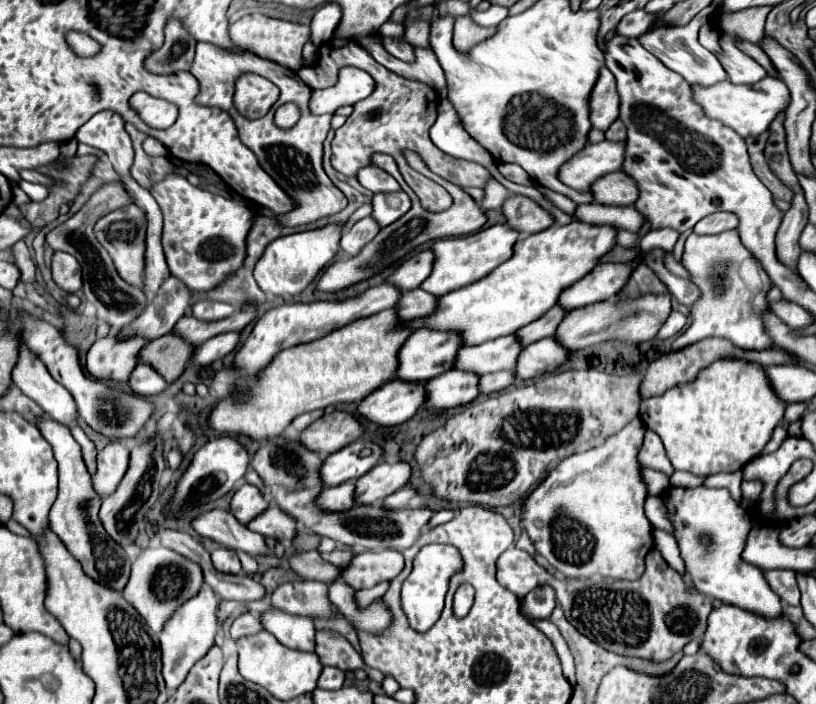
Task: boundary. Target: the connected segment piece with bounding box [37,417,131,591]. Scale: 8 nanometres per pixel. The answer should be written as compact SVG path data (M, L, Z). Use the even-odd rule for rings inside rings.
M39 417L37 427L47 439L47 443L53 447L55 459L59 463L59 495L51 507L49 513L49 525L51 529L65 541L73 557L77 557L95 581L101 581L103 585L109 585L117 591L121 591L127 585L129 571L131 571L131 559L127 551L115 543L103 529L103 523L99 519L99 507L103 497L93 489L93 479L87 471L87 465L81 455L81 445L73 439L71 429L67 425L59 425L57 421L49 417Z

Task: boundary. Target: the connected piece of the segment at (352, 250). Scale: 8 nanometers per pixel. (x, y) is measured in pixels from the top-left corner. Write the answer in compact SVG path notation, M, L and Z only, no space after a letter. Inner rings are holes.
M363 217L361 221L357 221L351 231L343 233L341 237L341 249L347 253L347 255L357 255L377 233L379 233L379 225L373 217Z

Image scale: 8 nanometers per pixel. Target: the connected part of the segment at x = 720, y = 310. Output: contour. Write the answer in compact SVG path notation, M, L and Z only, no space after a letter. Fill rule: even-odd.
M725 231L725 233L717 233L717 235L697 235L691 233L685 241L685 253L683 253L683 267L691 273L693 283L701 289L701 299L691 307L691 323L689 327L673 341L673 351L681 351L685 347L689 347L691 343L703 341L707 337L721 337L721 339L729 339L731 343L735 343L741 349L769 349L771 347L771 339L767 337L767 333L763 331L763 323L761 323L761 311L767 309L767 301L765 295L769 291L769 287L773 285L767 277L767 273L761 269L761 265L757 263L759 269L759 277L763 279L763 291L749 291L745 289L745 261L755 261L755 257L745 249L745 245L739 239L737 231Z

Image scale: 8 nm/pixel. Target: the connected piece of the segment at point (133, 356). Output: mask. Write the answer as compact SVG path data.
M113 333L105 339L97 339L87 353L89 375L99 381L127 383L131 371L137 365L137 353L145 343L147 341L141 337L117 341Z

